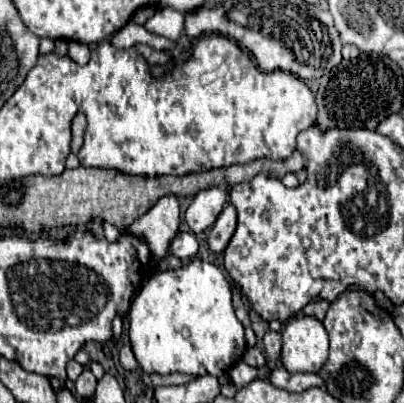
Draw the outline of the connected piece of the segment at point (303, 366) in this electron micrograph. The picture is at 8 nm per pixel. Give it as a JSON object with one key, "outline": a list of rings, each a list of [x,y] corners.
{"outline":[[[296,315],[282,331],[282,365],[290,373],[318,373],[328,359],[328,333],[316,317]]]}

